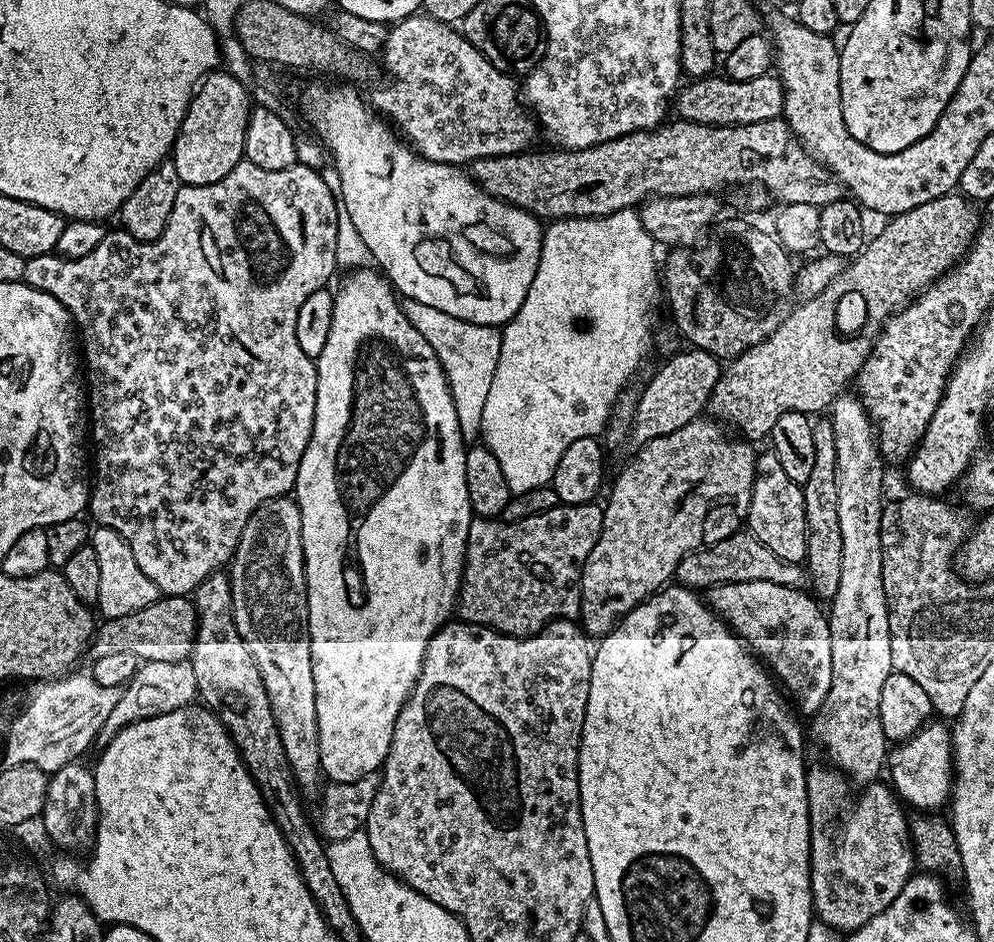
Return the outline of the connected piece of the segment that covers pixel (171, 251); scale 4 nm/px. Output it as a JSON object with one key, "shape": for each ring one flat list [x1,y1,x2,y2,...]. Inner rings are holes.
{"shape":[[243,159,218,182,206,186,181,186,178,198,174,198,174,210,170,210,166,230,162,230,157,240,136,240,123,230,108,230,102,242,98,242,97,248,86,254,86,258,68,260,64,256,49,254,30,256,24,261,23,283,58,298,72,315,82,341,90,444,94,449,94,475,90,480,87,511,92,512,99,527,114,530,121,536,126,546,130,546,134,562,142,566,142,574,146,574,146,578,150,578,165,596,195,593,206,577,221,571,231,561,244,529,243,523,255,508,267,500,287,496,295,489,300,459,310,442,316,405,316,362,302,354,302,346,298,346,298,310,302,310,302,302,306,302,310,294,325,287,329,283,327,280,338,272,336,202,337,197,330,194,315,167,307,168,303,162,297,162,286,170,262,170,262,166,254,166]]}

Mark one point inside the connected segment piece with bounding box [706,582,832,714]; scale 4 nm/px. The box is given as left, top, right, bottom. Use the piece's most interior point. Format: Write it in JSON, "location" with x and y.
{"location":[784,627]}

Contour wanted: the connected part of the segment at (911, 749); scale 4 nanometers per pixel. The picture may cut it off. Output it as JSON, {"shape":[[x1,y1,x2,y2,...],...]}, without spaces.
{"shape":[[925,724,908,740,897,743,886,761,887,771,892,771,890,784,897,797,905,805,913,804,914,807,920,808,916,810,932,810,928,808,940,808,943,804,945,807,952,794,952,734,949,725,944,724]]}

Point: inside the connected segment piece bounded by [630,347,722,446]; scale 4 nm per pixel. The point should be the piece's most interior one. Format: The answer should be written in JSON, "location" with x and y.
{"location":[678,391]}

